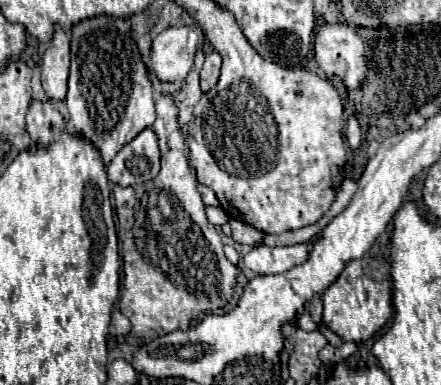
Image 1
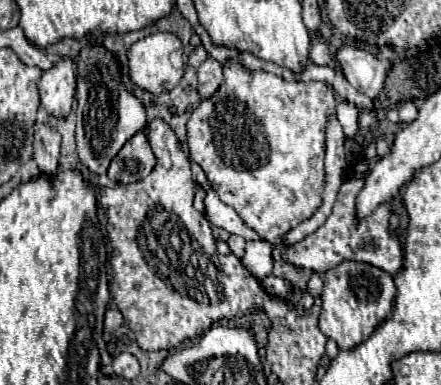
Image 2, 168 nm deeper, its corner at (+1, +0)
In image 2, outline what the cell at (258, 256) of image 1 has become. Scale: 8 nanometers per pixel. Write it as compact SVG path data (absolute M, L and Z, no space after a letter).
M346 178L338 192L338 198L334 202L334 208L332 208L332 214L328 216L328 220L316 232L306 236L304 240L288 246L286 252L282 254L282 260L286 264L306 268L312 272L326 272L328 268L336 268L338 264L342 264L346 260L354 260L354 262L374 264L376 268L382 268L384 272L390 272L392 276L396 276L402 266L402 248L400 248L398 236L390 236L390 232L388 232L390 206L382 204L382 206L378 206L378 210L372 216L356 222L354 198L362 186L364 186L364 180Z

